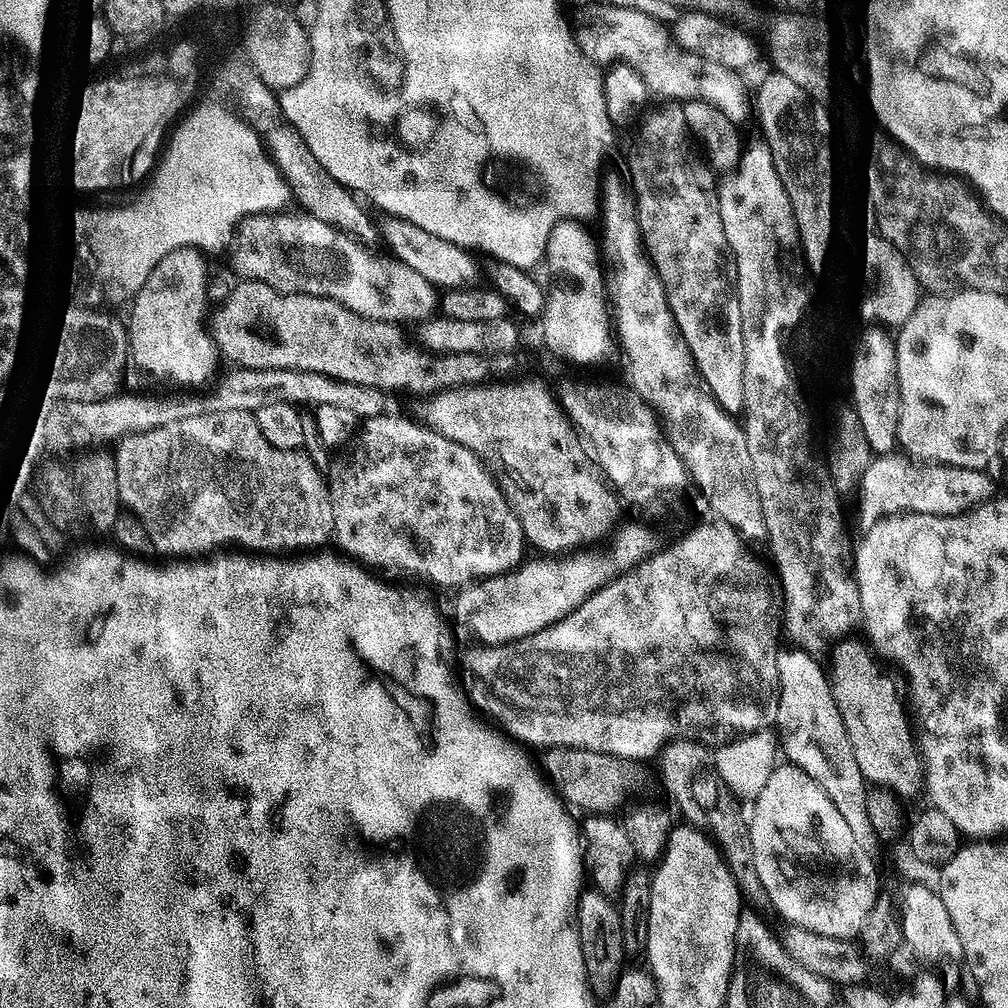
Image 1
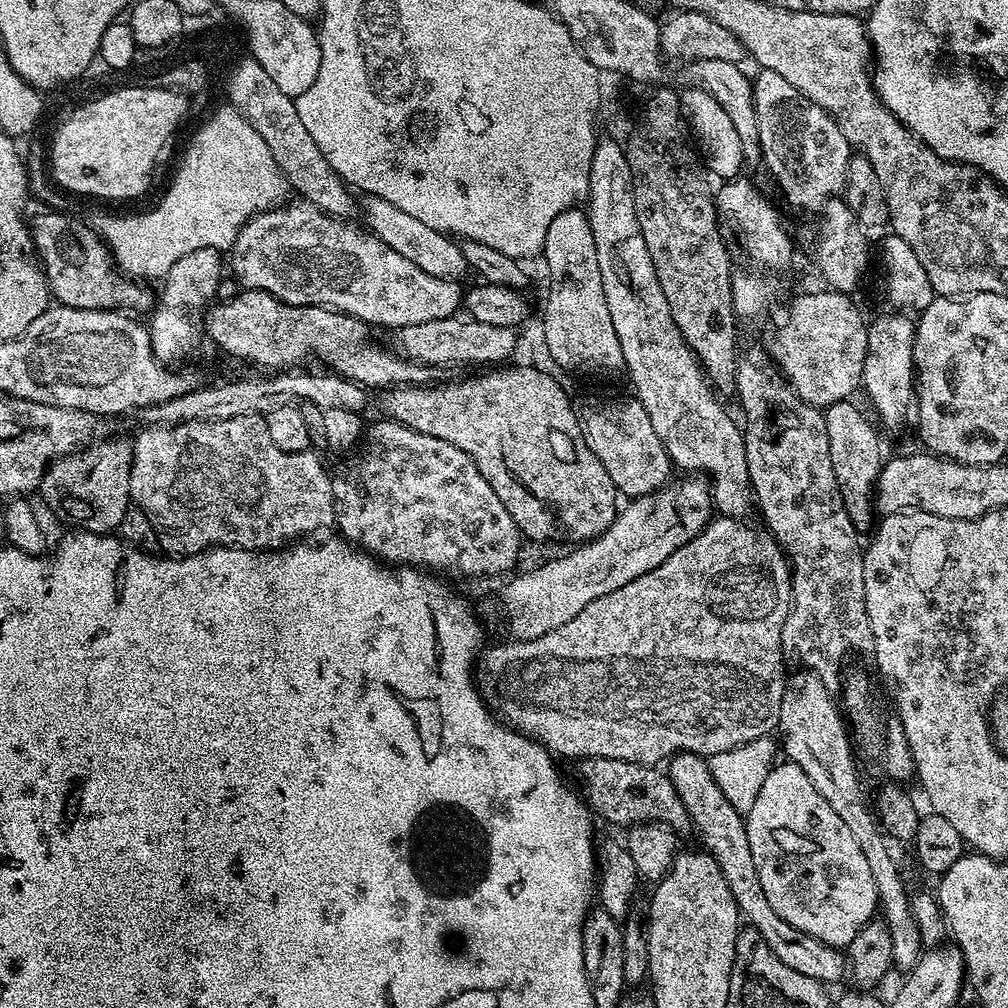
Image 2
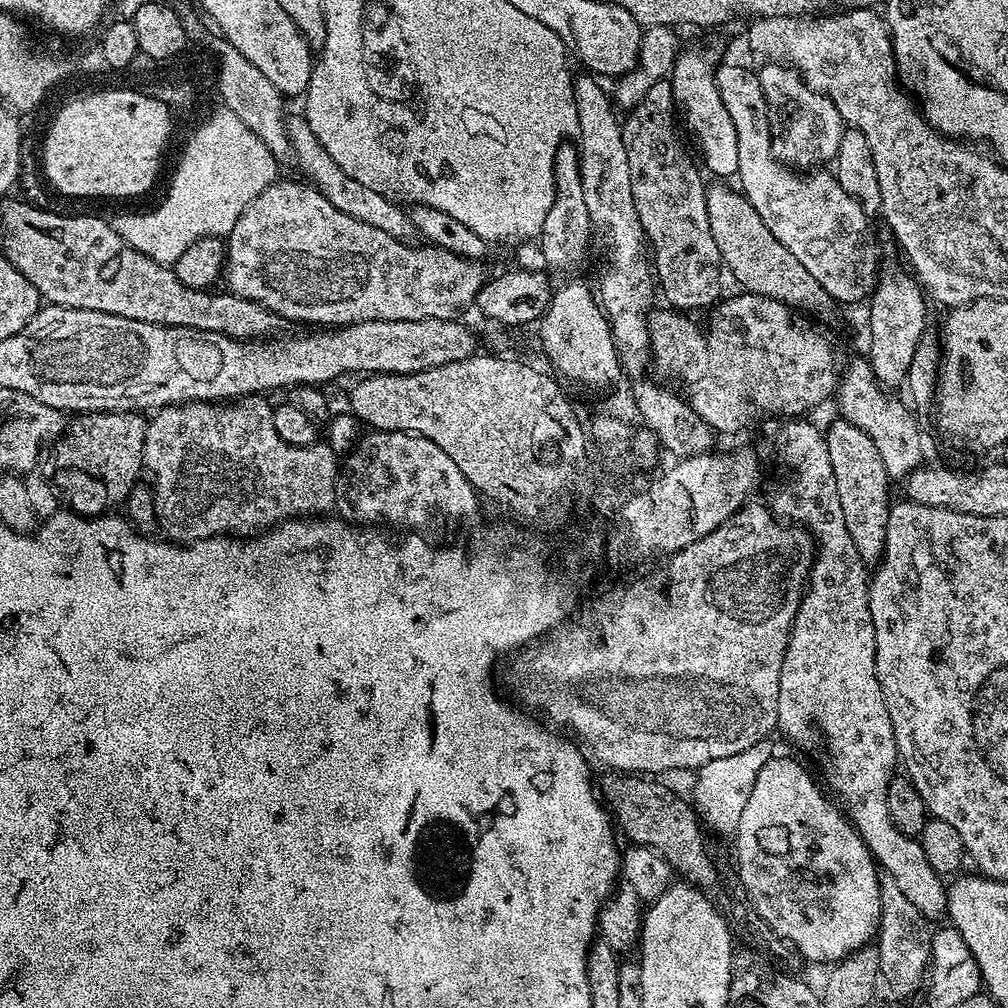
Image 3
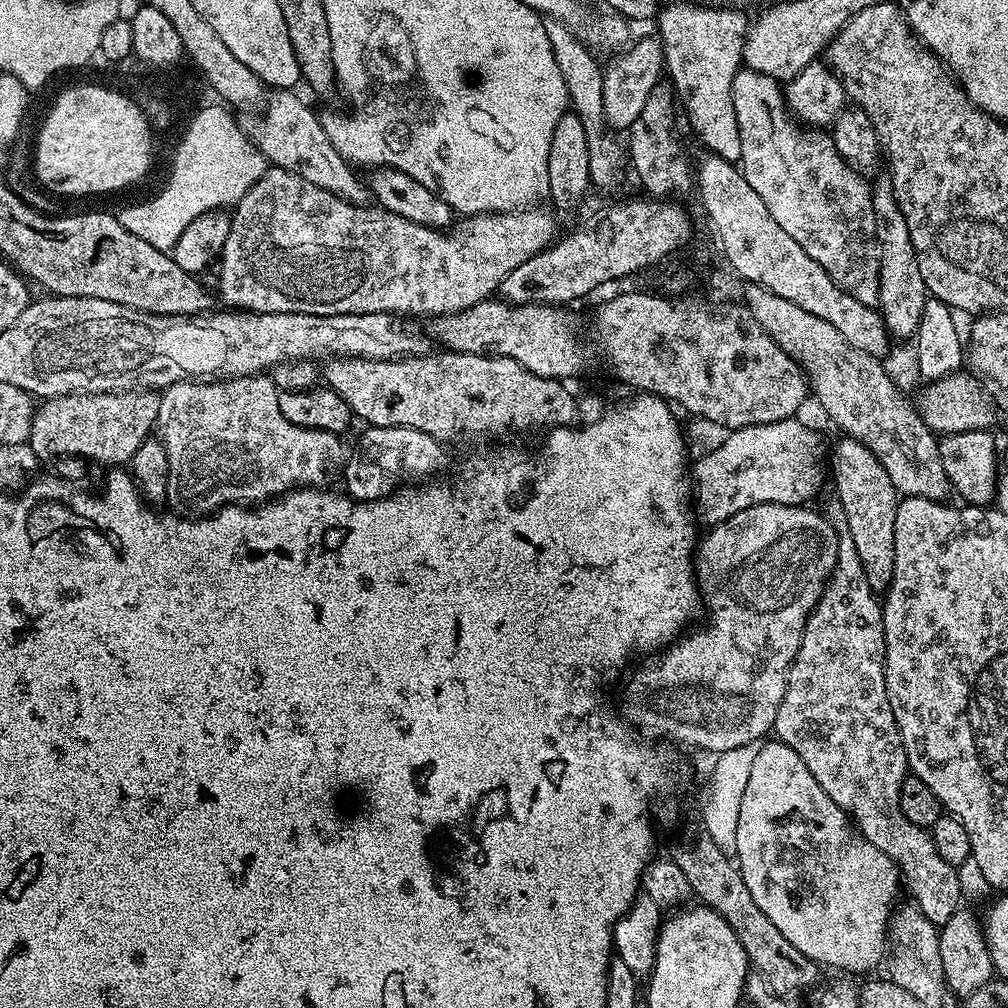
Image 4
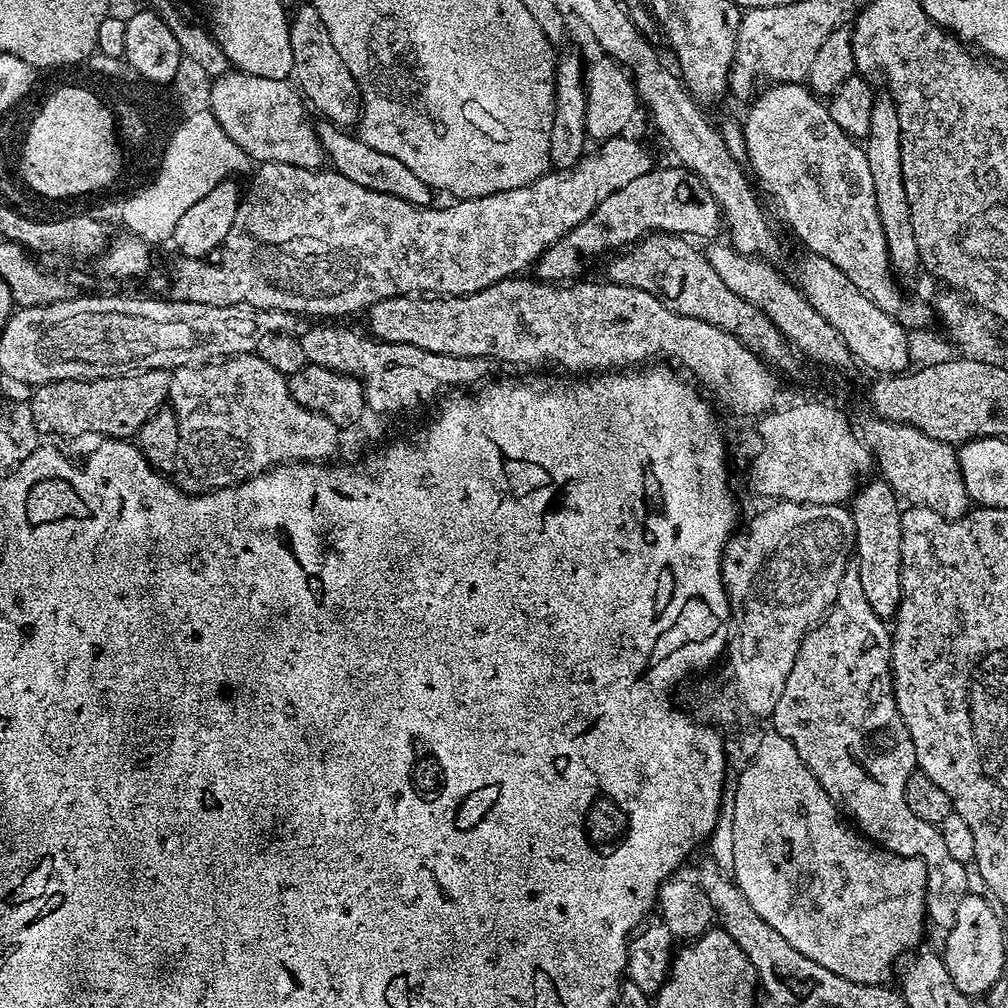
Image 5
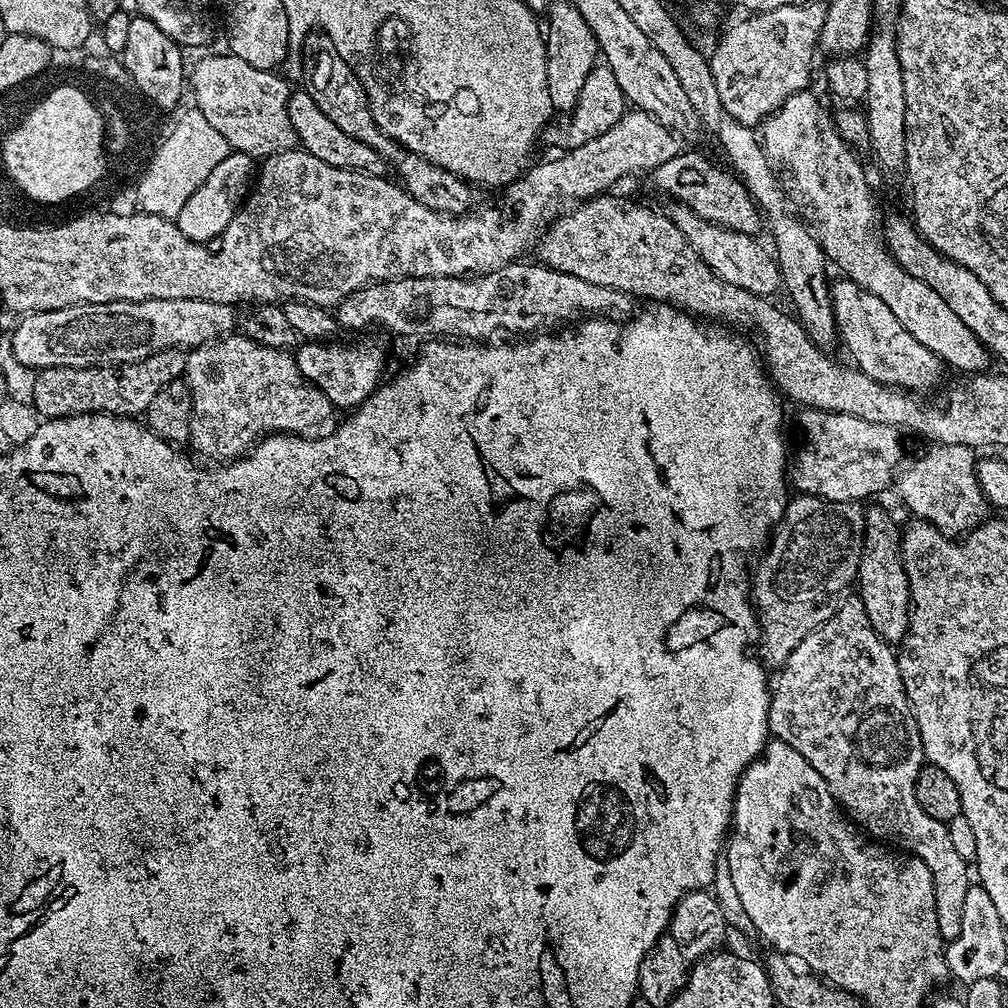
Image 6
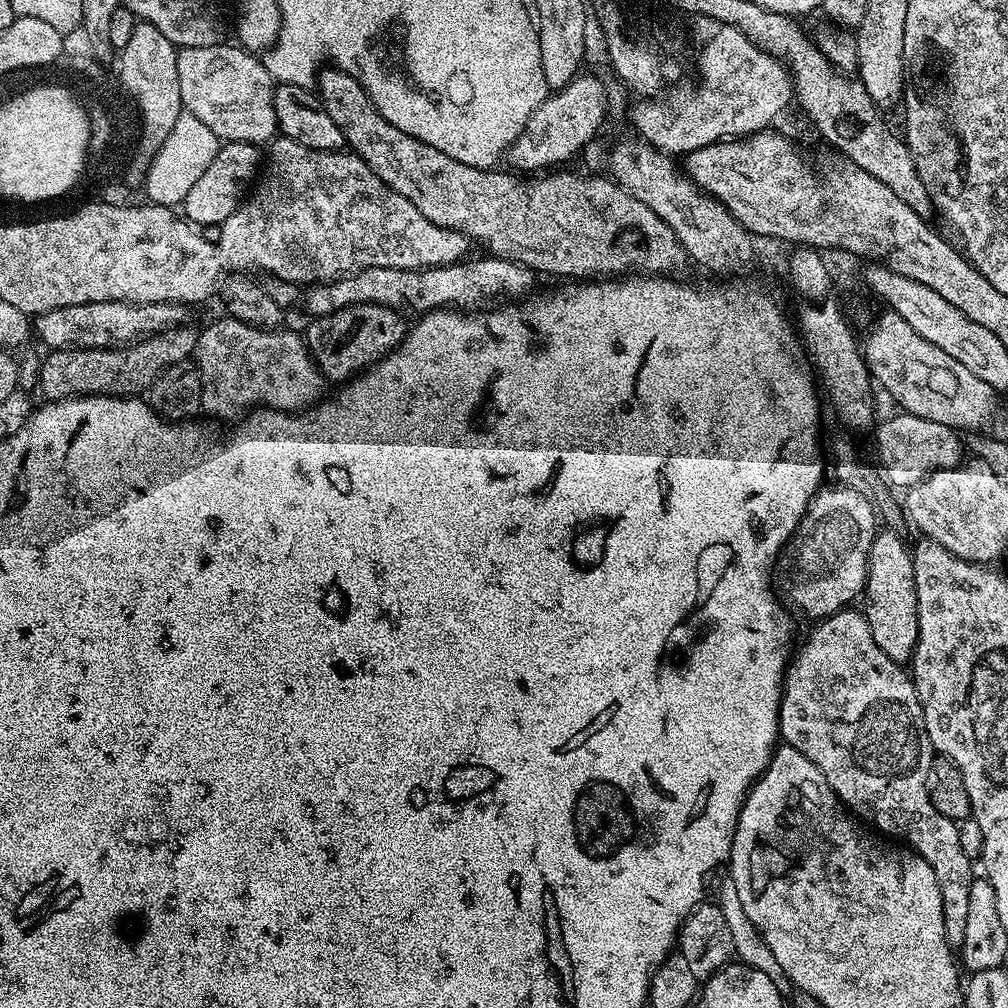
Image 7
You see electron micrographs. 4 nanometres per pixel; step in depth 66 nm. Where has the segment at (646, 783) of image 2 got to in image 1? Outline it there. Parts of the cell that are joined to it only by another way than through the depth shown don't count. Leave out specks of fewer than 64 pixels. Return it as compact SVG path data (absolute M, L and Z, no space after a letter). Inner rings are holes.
M549 748L542 758L543 767L552 766L550 778L558 774L561 799L571 807L578 806L595 815L613 815L646 780L646 774L637 761L624 760L618 756L586 751L585 748Z

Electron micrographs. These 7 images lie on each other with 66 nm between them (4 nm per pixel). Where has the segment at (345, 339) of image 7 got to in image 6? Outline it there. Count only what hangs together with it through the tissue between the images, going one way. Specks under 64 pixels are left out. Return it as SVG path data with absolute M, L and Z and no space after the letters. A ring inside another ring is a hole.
M384 334L376 335L380 336L360 336L349 344L301 343L294 352L298 370L315 388L322 390L322 394L337 409L354 410L367 396L376 391L382 380L380 371L388 358L389 337Z

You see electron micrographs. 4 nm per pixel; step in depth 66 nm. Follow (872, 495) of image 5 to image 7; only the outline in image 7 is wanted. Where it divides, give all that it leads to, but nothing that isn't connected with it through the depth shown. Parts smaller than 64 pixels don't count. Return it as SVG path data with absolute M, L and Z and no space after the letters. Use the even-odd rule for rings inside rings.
M896 530L877 531L868 551L868 577L864 583L863 600L864 617L882 654L886 654L886 658L895 664L907 665L918 642L918 594L909 545L904 545Z

